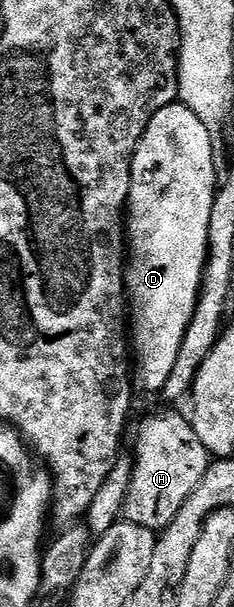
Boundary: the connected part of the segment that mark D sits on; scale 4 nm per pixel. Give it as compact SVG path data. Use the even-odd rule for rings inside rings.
M181 103L166 105L153 115L149 127L145 127L145 135L141 143L135 148L135 154L131 160L131 186L127 196L127 208L125 210L125 245L129 250L129 256L125 261L125 288L129 298L129 341L133 346L133 385L136 390L144 389L147 393L158 394L168 381L177 363L177 351L181 351L181 339L185 339L185 331L189 327L189 319L193 319L195 304L199 298L199 285L203 281L203 268L207 262L207 240L209 239L209 211L213 211L213 199L217 188L217 176L215 177L215 145L211 142L212 130L207 128L189 107Z

